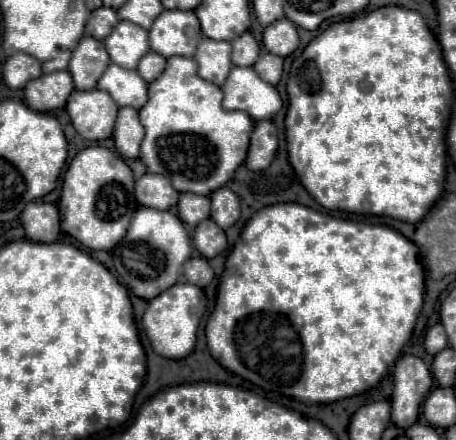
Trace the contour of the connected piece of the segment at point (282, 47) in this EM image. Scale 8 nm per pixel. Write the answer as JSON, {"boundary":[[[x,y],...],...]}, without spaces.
{"boundary":[[[280,19],[272,25],[268,25],[262,33],[262,43],[264,49],[274,53],[274,55],[282,55],[288,57],[292,51],[298,49],[300,39],[298,39],[298,29],[294,23],[290,23],[290,19]]]}

